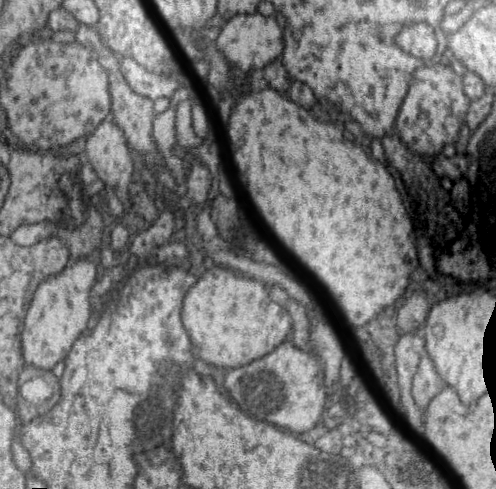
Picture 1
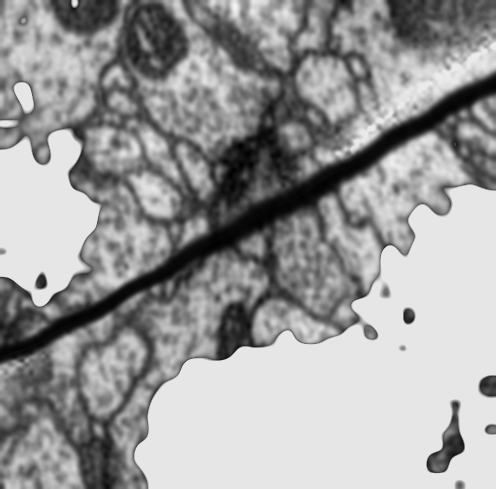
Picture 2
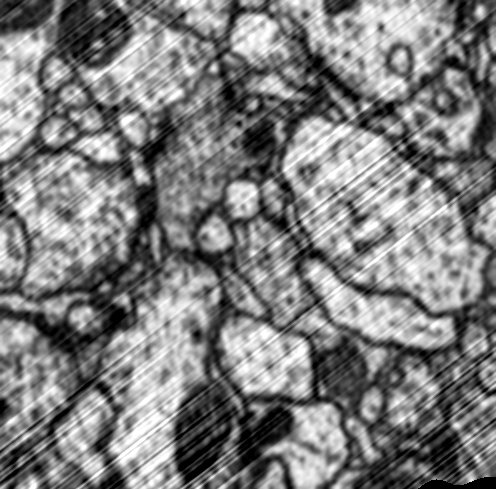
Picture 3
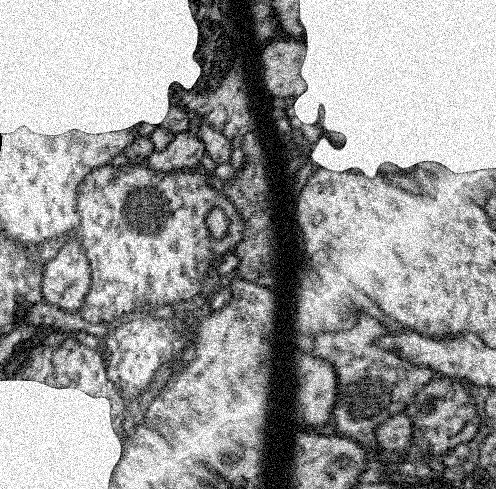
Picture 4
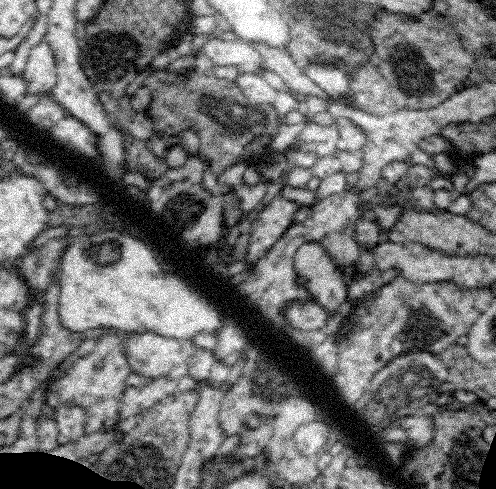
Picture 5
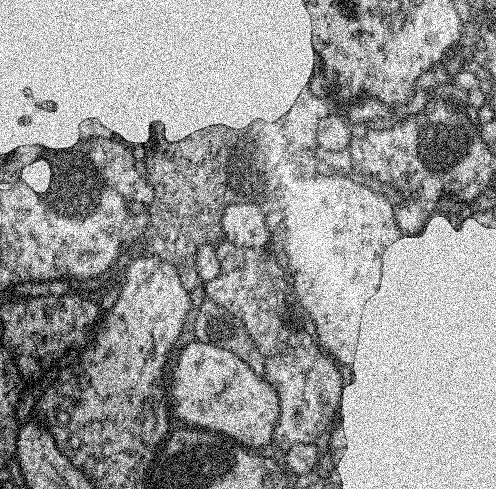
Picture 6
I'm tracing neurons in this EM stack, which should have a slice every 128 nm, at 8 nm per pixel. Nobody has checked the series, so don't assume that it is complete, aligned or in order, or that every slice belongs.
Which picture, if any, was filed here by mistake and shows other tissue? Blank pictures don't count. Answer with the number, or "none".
5

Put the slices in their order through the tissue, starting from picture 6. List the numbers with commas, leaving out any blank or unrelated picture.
6, 4, 3, 2, 1

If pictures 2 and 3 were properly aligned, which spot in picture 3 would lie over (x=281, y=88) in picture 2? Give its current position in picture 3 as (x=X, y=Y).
(x=220, y=58)

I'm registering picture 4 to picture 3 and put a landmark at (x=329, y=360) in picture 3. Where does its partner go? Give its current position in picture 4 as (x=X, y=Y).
(x=349, y=385)

